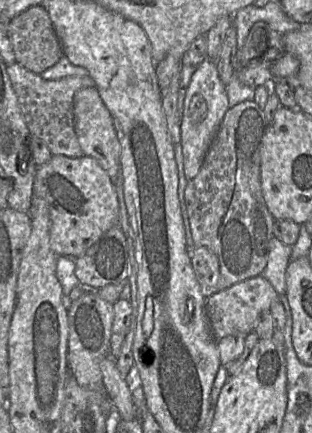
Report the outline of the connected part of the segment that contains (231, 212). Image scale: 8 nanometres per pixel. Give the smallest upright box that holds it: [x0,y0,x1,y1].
[185,100,276,290]

